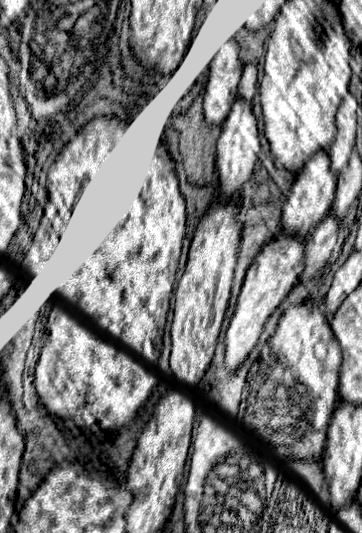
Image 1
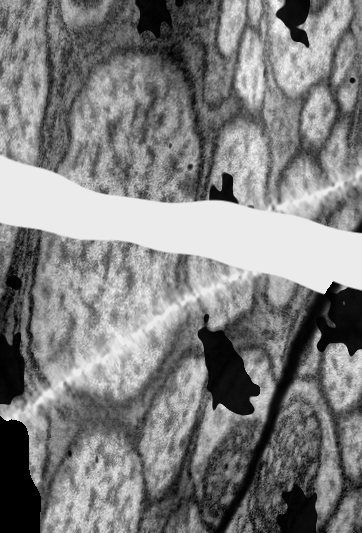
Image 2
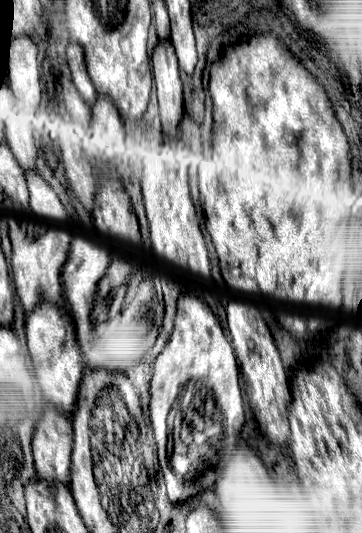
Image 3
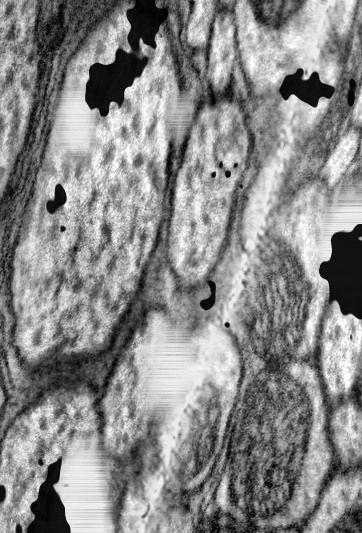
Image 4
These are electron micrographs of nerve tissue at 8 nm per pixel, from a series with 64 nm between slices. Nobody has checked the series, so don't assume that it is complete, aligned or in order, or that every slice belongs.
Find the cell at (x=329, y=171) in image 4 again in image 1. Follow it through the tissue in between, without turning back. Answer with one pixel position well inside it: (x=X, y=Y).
(x=349, y=276)

